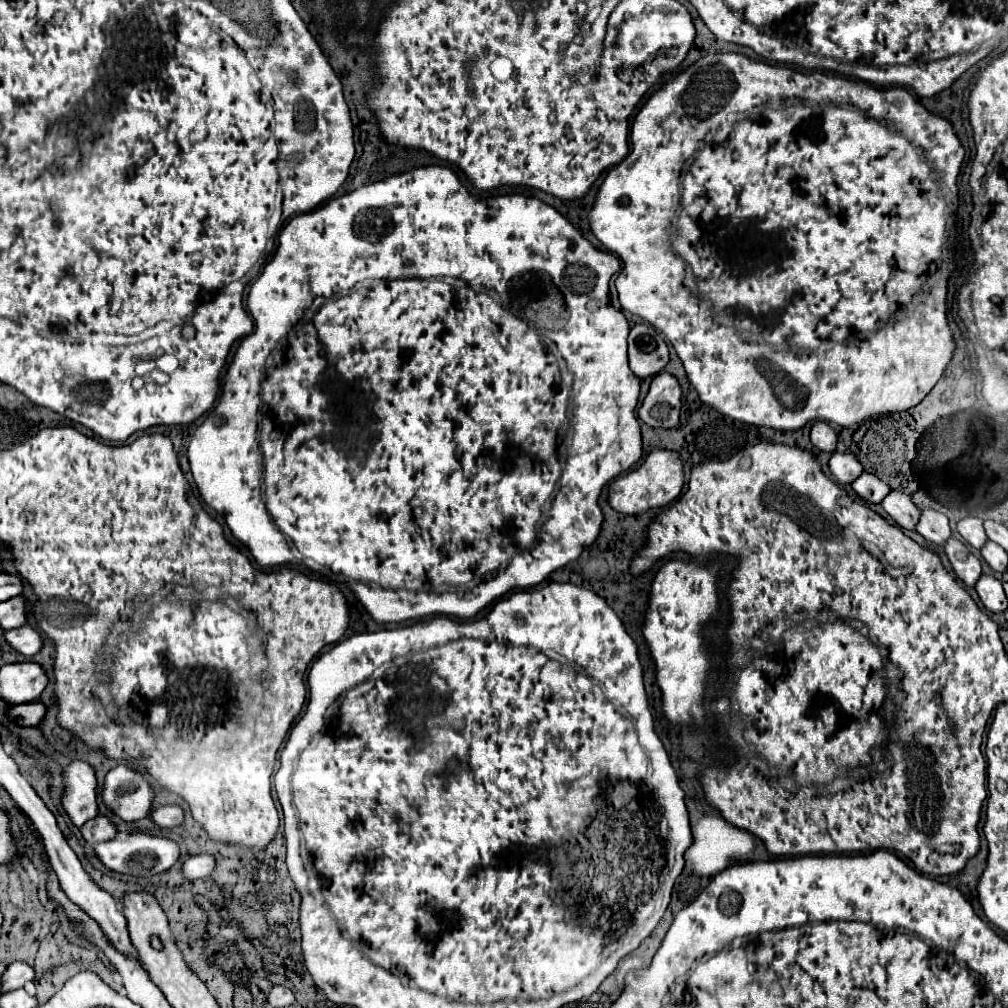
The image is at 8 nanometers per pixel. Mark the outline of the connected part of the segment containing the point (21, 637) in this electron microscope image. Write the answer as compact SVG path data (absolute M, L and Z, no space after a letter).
M27 625L21 629L5 631L3 639L11 649L15 649L17 653L21 653L25 657L35 655L41 649L41 633L33 627L27 627Z

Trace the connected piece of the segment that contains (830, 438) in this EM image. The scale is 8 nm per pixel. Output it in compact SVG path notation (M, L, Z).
M825 421L813 423L811 433L809 433L809 439L811 439L811 443L813 443L817 449L821 449L821 451L835 451L837 435L835 435L835 431L833 431Z

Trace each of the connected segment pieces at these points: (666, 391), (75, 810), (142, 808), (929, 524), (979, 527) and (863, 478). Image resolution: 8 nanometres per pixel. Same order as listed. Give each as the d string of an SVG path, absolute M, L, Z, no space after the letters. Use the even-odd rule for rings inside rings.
M661 371L653 377L649 393L639 407L639 419L649 427L677 427L679 423L679 411L681 411L681 387L679 381Z
M73 761L63 769L61 805L75 827L97 817L97 779L85 761Z
M117 765L105 777L103 803L123 821L139 821L147 817L153 801L153 789L147 779L127 765Z
M923 509L921 511L921 517L919 517L919 523L917 523L915 531L919 535L923 535L927 541L937 543L937 545L943 545L943 541L951 537L949 519L943 513L933 511L933 509Z
M965 517L957 523L957 531L961 533L961 537L973 545L975 549L983 547L985 541L987 541L987 535L985 535L985 529L983 529L983 521L979 517Z
M861 473L853 483L851 487L855 489L855 493L871 503L881 503L881 499L891 491L887 483L883 483L881 479L877 479L875 475L871 473Z

